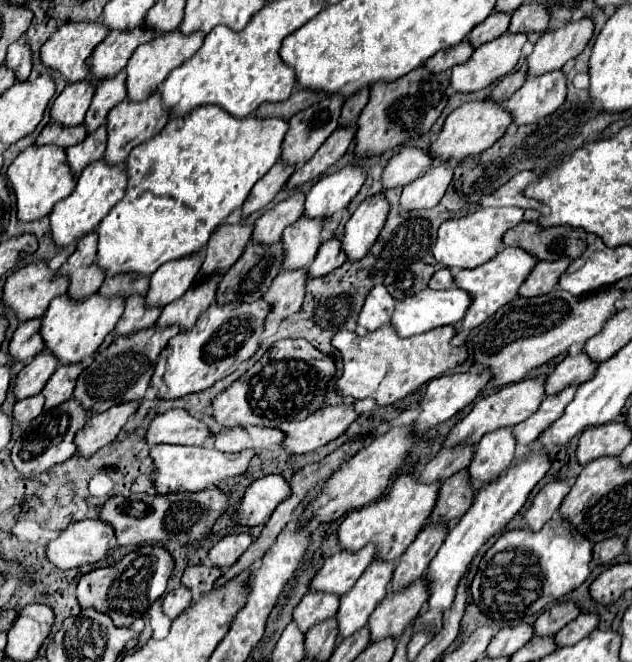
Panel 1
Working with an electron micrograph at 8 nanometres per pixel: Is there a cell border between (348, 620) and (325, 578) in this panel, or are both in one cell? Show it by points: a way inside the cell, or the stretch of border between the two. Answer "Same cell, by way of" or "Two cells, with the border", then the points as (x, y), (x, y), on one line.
Two cells, with the border (340, 597), (351, 590), (355, 582), (361, 577), (361, 574), (368, 568), (368, 565), (374, 562), (374, 559)

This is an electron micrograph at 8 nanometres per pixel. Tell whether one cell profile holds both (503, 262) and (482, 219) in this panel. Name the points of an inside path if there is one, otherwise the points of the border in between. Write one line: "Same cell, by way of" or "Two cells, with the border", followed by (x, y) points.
Two cells, with the border (455, 270), (473, 269), (481, 266), (481, 264), (485, 264), (485, 262), (497, 256), (504, 249), (504, 245)

